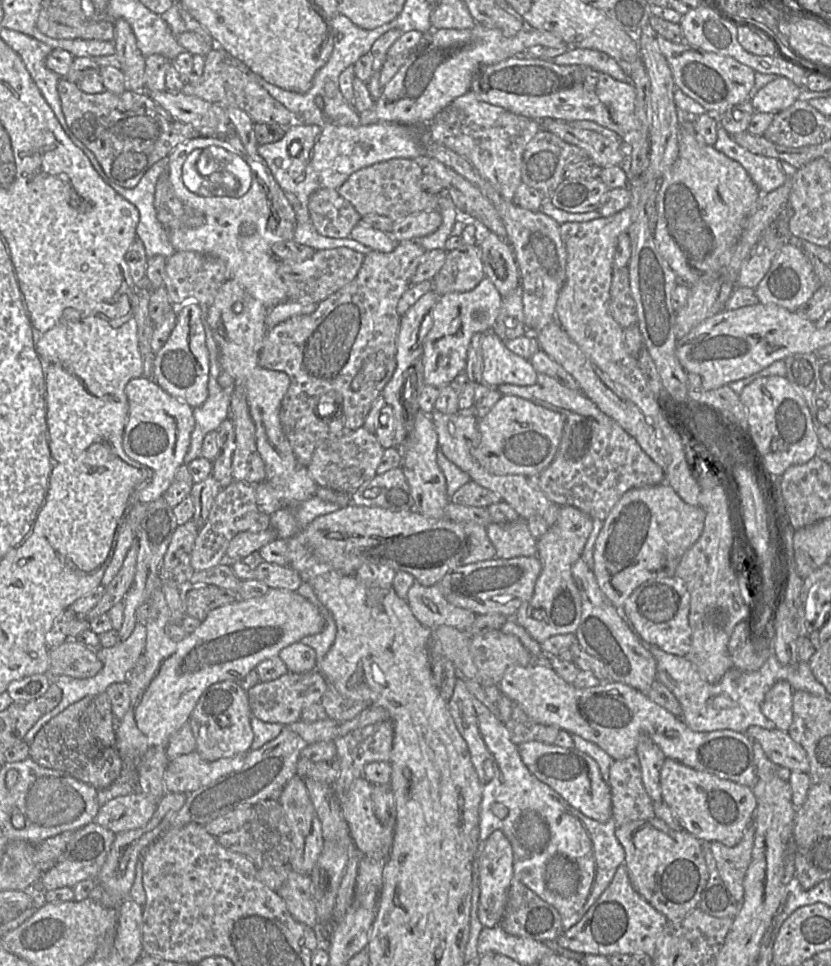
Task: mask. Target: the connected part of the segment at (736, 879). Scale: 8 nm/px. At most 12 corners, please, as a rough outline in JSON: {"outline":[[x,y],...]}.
{"outline":[[752,817],[737,845],[710,843],[719,876],[739,903],[751,862]]}

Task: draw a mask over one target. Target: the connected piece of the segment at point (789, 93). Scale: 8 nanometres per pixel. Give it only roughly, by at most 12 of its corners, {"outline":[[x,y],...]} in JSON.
{"outline":[[778,76],[757,92],[756,112],[777,114],[799,99],[801,88]]}

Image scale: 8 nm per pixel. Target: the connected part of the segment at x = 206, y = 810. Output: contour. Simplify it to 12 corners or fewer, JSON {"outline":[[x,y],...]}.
{"outline":[[289,727],[195,791],[168,829],[278,800],[308,744]]}

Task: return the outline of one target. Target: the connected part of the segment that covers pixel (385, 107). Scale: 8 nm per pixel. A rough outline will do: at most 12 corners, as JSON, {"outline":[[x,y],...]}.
{"outline":[[476,24],[422,38],[362,125],[428,125],[481,67],[560,36]]}

